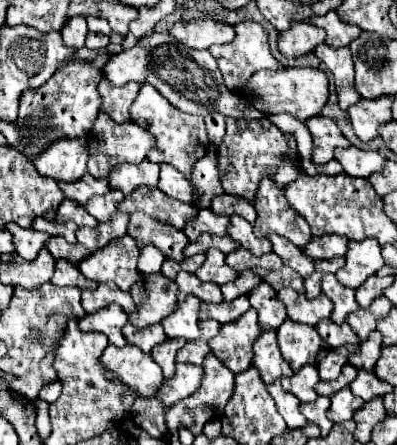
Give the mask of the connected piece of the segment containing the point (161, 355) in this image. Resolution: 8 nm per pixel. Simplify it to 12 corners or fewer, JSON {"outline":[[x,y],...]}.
{"outline":[[166,338],[152,348],[152,358],[164,372],[174,376],[176,352],[186,340]]}

